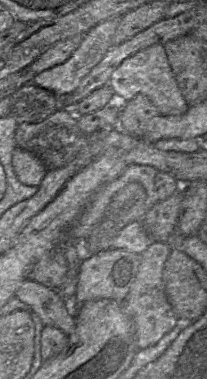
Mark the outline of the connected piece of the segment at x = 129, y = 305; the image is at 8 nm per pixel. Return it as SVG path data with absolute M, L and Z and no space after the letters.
M154 241L141 254L136 279L123 302L125 311L128 312L134 321L136 342L139 349L145 349L157 344L176 327L179 320L168 301L163 282L164 267L173 250L169 243Z

